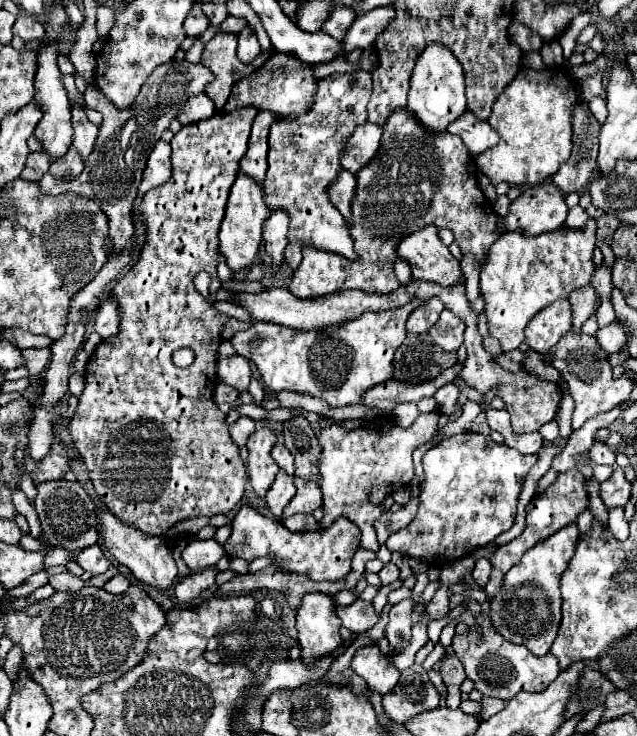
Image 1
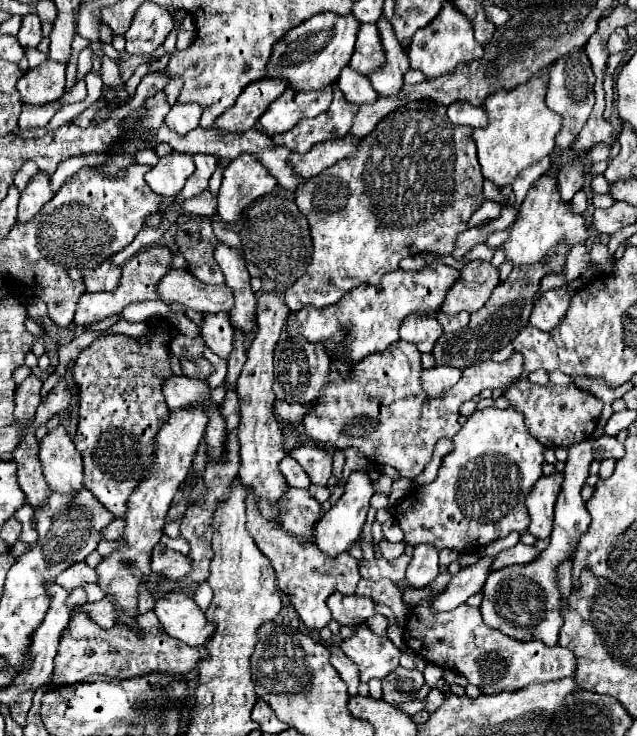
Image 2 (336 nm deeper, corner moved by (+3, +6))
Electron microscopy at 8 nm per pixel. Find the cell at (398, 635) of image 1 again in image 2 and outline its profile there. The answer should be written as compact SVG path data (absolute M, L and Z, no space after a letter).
M418 545L414 547L412 561L406 569L406 579L414 589L422 589L432 583L440 573L438 565L438 551L432 545Z

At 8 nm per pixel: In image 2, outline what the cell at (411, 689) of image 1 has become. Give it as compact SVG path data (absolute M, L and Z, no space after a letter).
M398 669L394 673L388 673L382 681L382 697L388 703L400 705L406 699L414 697L418 687L424 683L422 675L418 671L406 671L406 669Z

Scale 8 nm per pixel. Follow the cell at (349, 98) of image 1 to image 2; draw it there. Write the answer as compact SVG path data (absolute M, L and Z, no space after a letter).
M334 83L334 99L330 107L314 119L302 119L296 127L286 133L278 133L272 137L276 145L284 145L294 153L306 153L312 145L320 141L340 139L350 131L354 117L358 113L358 105L350 105L344 93Z

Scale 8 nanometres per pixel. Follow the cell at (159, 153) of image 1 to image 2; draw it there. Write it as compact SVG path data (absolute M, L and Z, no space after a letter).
M168 153L146 173L150 189L162 197L176 197L186 179L194 173L194 161L188 153Z

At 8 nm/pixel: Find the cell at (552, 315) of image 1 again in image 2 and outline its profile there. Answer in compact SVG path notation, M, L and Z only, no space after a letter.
M564 287L546 291L540 297L540 301L534 305L532 315L530 315L530 323L534 327L538 327L540 331L554 329L562 321L562 317L566 315L570 301L572 301L572 297L568 295L568 291Z

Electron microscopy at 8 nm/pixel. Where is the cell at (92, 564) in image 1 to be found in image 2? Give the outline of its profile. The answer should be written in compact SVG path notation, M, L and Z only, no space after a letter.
M80 561L78 565L70 565L70 569L66 569L64 573L60 573L56 577L56 583L66 587L68 591L74 587L80 587L84 583L94 583L94 581L98 581L98 573L96 573L96 569L88 567L84 561Z

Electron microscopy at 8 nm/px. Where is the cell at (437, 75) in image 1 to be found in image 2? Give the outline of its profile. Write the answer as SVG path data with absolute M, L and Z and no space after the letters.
M446 3L438 13L438 17L430 21L430 25L414 33L410 53L408 53L410 67L420 69L428 81L432 81L434 77L452 73L458 65L464 65L470 59L478 59L478 57L482 57L482 45L476 43L470 21L462 13L458 13L452 7L452 3Z

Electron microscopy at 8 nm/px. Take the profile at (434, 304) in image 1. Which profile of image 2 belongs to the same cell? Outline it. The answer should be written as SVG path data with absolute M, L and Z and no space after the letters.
M436 313L410 315L400 325L400 339L414 343L420 353L430 353L440 335L442 327L436 321Z

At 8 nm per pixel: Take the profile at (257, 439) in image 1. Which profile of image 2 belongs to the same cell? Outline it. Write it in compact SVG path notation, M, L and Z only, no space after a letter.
M248 487L246 513L248 513L248 525L246 527L248 527L250 535L254 537L258 549L270 559L270 563L276 571L278 587L288 595L290 603L298 611L304 625L310 631L318 631L318 629L326 627L332 621L330 609L326 607L326 599L332 593L342 593L342 595L354 593L354 589L360 581L358 561L354 557L350 557L348 553L342 553L336 559L330 559L324 553L320 553L314 543L302 541L300 537L294 537L292 533L288 533L278 521L266 521L262 517L262 509L258 505L258 495L252 487Z

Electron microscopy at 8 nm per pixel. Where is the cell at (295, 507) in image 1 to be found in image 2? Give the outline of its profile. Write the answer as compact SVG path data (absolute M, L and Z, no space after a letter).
M300 445L298 449L292 449L290 455L308 473L310 483L328 485L328 479L332 475L332 453L328 449L320 445Z

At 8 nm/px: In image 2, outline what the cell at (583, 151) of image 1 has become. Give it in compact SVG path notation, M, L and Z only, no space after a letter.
M574 51L568 53L566 57L560 57L552 67L550 67L550 81L548 81L548 95L546 95L546 103L552 111L556 111L558 115L562 115L562 131L556 137L556 145L562 149L568 149L574 139L578 137L578 133L582 131L582 127L586 125L592 109L594 109L594 73L590 67L590 61L586 57L584 51Z

